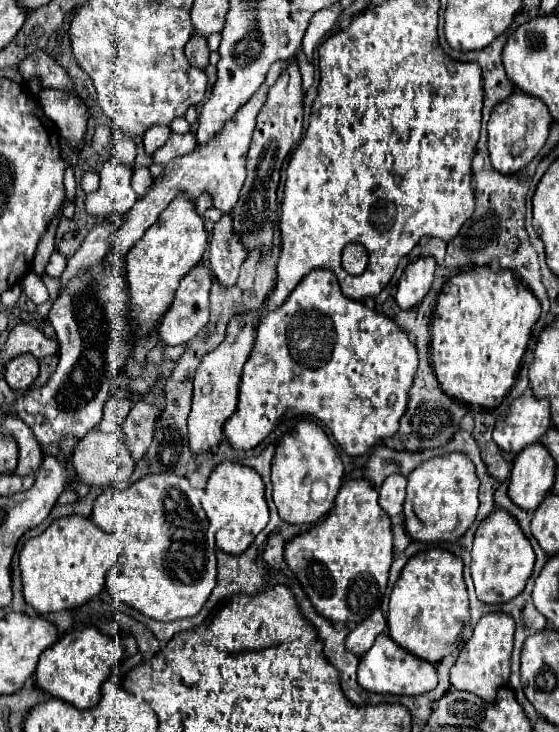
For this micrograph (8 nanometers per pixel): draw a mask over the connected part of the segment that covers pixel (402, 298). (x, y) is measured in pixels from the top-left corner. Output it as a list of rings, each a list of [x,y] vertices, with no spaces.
[[[418,257],[406,265],[396,293],[396,303],[400,309],[412,309],[424,299],[424,295],[430,291],[434,269],[434,257]]]

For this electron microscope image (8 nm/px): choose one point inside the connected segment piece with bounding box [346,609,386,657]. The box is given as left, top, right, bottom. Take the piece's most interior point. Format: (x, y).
(360, 640)

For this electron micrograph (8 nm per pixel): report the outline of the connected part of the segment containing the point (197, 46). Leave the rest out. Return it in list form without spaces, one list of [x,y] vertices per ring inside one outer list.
[[[194,35],[194,37],[188,41],[188,45],[186,45],[186,57],[188,57],[188,61],[190,61],[194,67],[204,69],[204,67],[208,65],[208,55],[210,55],[210,51],[208,51],[208,47],[206,47],[206,39]]]

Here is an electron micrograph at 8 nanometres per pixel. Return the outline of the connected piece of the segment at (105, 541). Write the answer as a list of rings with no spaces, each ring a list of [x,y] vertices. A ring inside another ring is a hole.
[[[68,515],[54,521],[44,533],[28,539],[20,551],[20,571],[26,603],[40,615],[82,607],[104,589],[108,569],[118,563],[120,553],[120,541],[116,541],[112,533],[96,527],[92,519]]]

